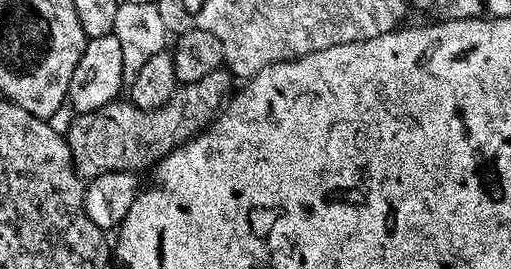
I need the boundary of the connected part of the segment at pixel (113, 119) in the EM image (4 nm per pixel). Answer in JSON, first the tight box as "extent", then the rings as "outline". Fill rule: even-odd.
{"extent":[65,67,233,179],"outline":[[[221,67],[217,71],[212,71],[209,75],[197,79],[197,83],[180,85],[173,91],[173,95],[169,99],[169,103],[165,103],[165,107],[139,109],[136,105],[131,104],[130,100],[116,99],[110,105],[106,105],[104,109],[98,109],[96,113],[75,115],[65,134],[75,169],[84,179],[113,171],[138,174],[139,169],[150,170],[155,162],[160,161],[162,157],[168,157],[177,146],[184,145],[186,141],[190,141],[192,137],[203,132],[219,116],[219,110],[223,108],[233,92],[231,81],[233,82],[232,74],[226,68]]]}

